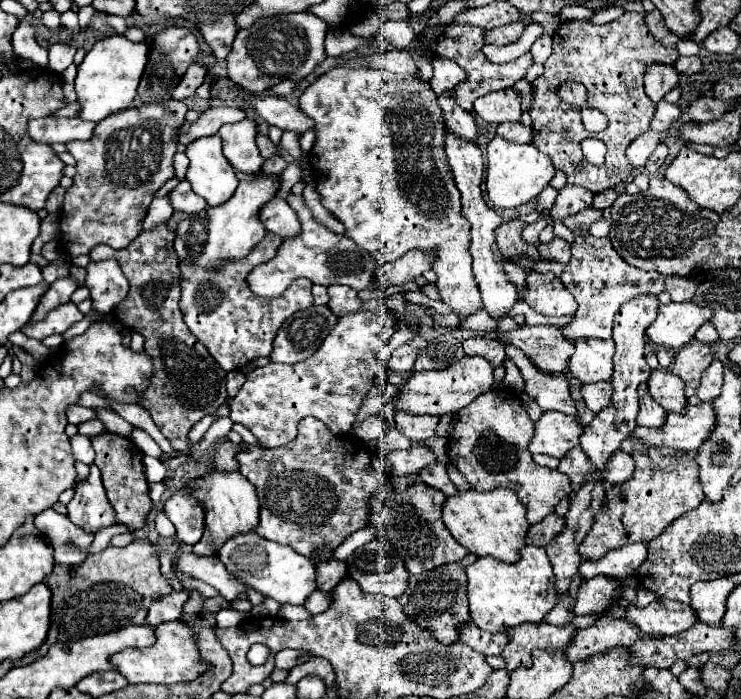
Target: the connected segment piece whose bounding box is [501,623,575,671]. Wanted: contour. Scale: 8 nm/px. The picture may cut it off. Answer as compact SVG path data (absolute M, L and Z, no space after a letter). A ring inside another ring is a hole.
M525 623L523 627L511 627L505 631L507 645L501 657L507 663L507 671L515 671L519 667L531 667L531 651L533 649L563 649L563 643L571 639L575 633L573 625L555 627L547 623Z

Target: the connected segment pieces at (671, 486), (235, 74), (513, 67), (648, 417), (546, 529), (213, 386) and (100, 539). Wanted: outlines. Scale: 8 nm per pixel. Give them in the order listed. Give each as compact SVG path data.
M637 445L635 473L625 485L611 485L607 489L607 503L597 515L597 523L579 545L579 555L583 559L597 561L611 549L619 549L629 543L649 543L659 537L679 515L699 507L703 501L703 491L699 487L699 471L695 461L689 457L675 459L673 455L675 451L669 447L645 449L643 445Z
M287 13L261 19L253 23L253 27L237 33L233 49L227 55L227 75L233 83L253 93L261 93L283 79L301 81L325 59L325 49L323 49L325 33L327 33L327 23L311 13Z
M441 25L437 29L429 29L429 31L423 31L423 43L425 47L435 53L435 55L441 55L441 57L447 57L447 59L453 59L455 63L459 63L465 73L467 73L467 81L459 83L459 87L455 87L455 99L459 99L459 105L465 109L465 111L471 111L473 107L473 101L489 91L501 91L501 89L509 89L513 87L515 81L523 79L525 77L525 71L527 67L533 63L531 61L531 55L525 53L521 55L519 59L515 59L513 63L495 64L489 63L485 59L485 55L481 55L481 47L483 47L483 29L479 27L469 27L469 25Z
M645 383L639 385L639 417L637 417L637 425L641 425L641 427L661 427L665 423L665 415L667 415L667 411L663 411L663 407L659 407L651 399Z
M551 513L541 523L535 523L535 525L529 527L527 543L535 545L535 547L545 547L557 535L557 531L563 529L563 527L565 527L563 517L557 517L555 513Z
M159 225L151 231L143 231L131 245L125 249L115 250L107 245L94 247L89 256L92 261L105 259L117 259L121 271L129 279L129 293L127 297L113 309L111 319L119 325L129 327L131 331L145 337L145 353L153 359L153 375L149 377L149 387L141 393L139 405L149 411L155 425L161 429L161 433L171 441L171 447L175 451L187 451L189 437L187 433L191 427L203 419L209 413L215 413L221 403L225 401L225 371L215 363L215 359L209 355L209 351L191 335L187 325L183 323L183 315L179 309L179 265L175 263L175 255L171 255L171 239L173 231L167 229L167 225Z
M123 523L101 529L95 534L93 542L87 550L87 554L95 554L105 550L110 546L110 541L113 536L127 533L127 531L131 531L131 529L129 529L129 525L123 525Z

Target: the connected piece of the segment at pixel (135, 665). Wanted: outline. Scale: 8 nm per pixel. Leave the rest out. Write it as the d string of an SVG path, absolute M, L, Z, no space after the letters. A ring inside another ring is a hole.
M167 621L155 629L155 643L145 649L125 649L109 657L115 671L119 671L129 683L181 683L193 681L207 665L201 663L199 651L193 641L191 629L181 621Z

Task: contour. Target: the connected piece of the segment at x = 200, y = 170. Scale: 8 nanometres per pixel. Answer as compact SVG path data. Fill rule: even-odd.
M219 135L191 141L185 149L185 155L191 161L185 179L209 205L215 207L217 203L225 203L235 193L239 181L233 167L221 153Z

